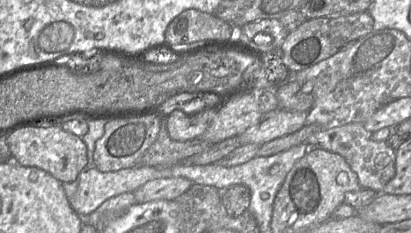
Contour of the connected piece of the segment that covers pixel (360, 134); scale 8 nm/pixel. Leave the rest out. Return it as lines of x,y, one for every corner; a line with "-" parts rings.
361,123
320,130
310,135
306,143
308,152
313,149
324,149
342,156
358,176
362,189
371,189
377,194
382,193
384,186
395,176
395,150
388,146
387,141
375,141
372,133

